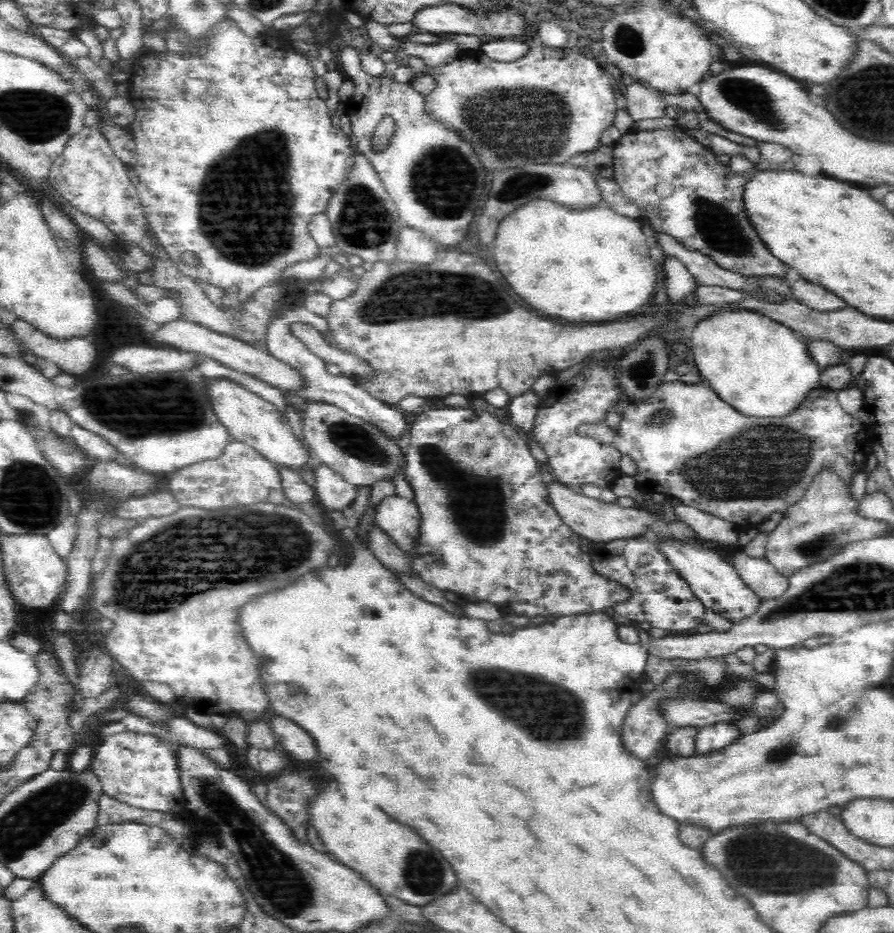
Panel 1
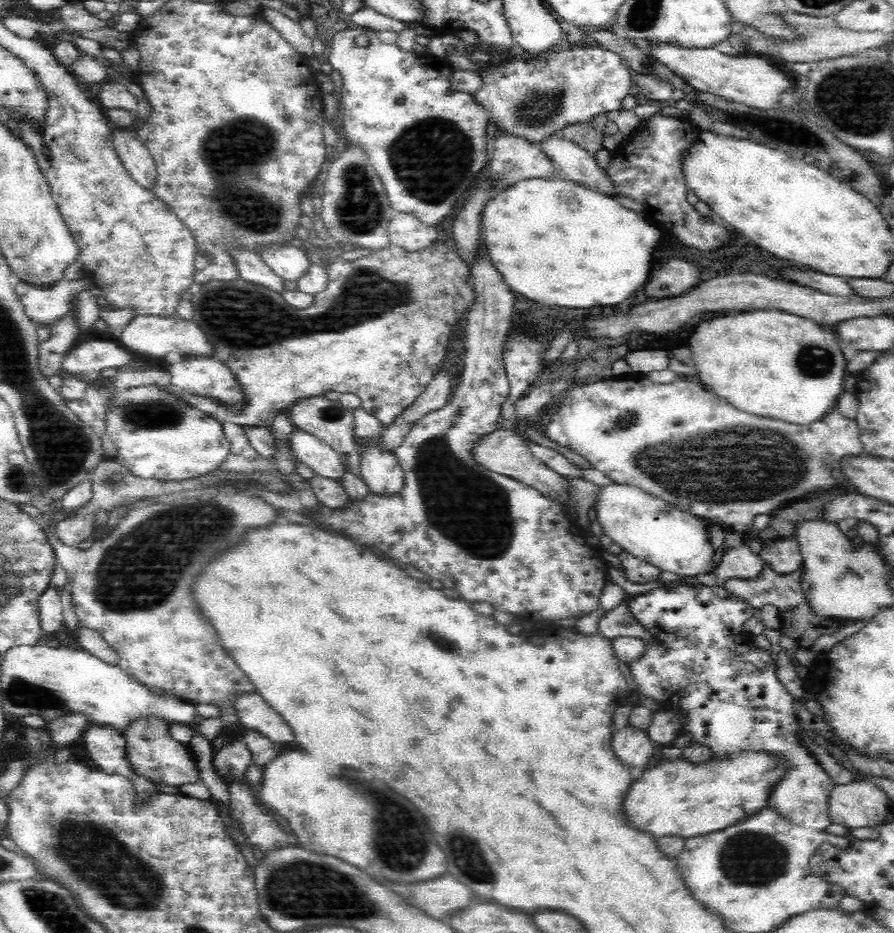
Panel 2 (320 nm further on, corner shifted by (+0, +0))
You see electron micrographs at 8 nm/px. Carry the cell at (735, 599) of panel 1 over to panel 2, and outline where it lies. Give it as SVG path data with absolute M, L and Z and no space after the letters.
M616 483L602 486L598 492L598 500L596 500L596 515L597 521L603 528L603 534L610 537L613 544L619 545L624 551L653 564L661 571L668 570L668 572L675 572L686 577L706 574L716 568L712 561L715 551L712 548L706 526L696 516L690 516L688 512L682 512L682 510L674 508L672 504L668 504L648 492Z

